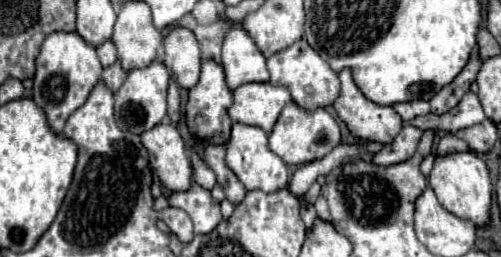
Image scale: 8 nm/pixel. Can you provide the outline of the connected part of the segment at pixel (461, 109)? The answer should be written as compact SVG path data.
M467 92L463 96L463 100L453 108L449 110L447 114L425 114L425 116L419 116L419 118L413 118L413 120L405 120L403 126L415 126L415 128L437 128L437 130L443 130L443 132L457 132L461 128L469 128L473 124L479 124L485 120L485 112L481 108L481 102L477 98L477 94L473 92Z

